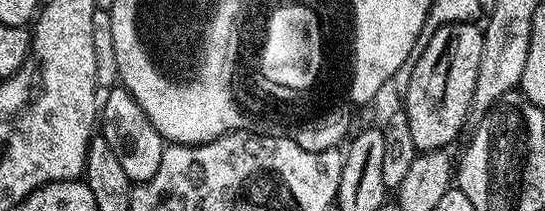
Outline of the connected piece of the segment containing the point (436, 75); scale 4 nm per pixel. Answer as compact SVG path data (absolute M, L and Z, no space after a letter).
M468 22L440 26L431 41L420 49L404 94L404 110L418 151L446 149L457 139L458 132L466 125L466 116L471 116L474 107L476 79L483 55L483 30Z

